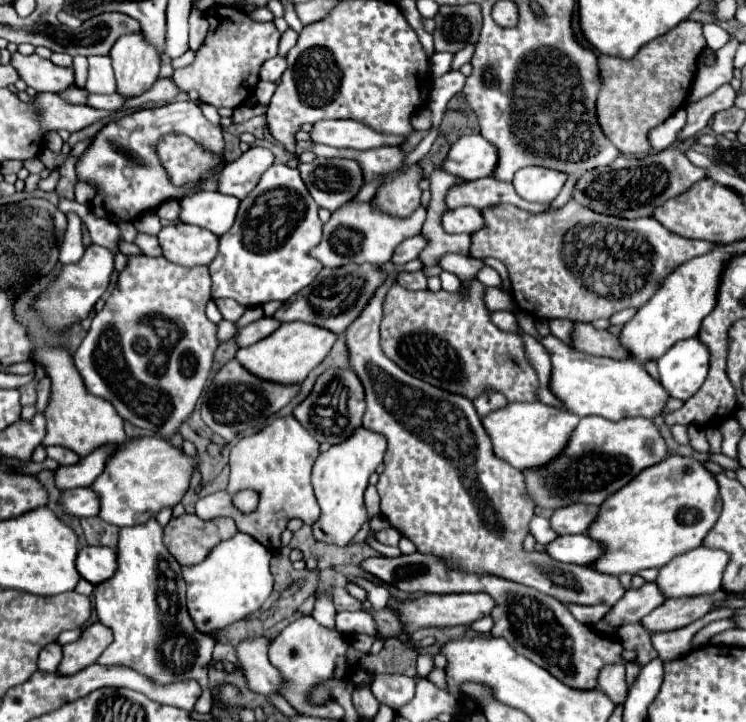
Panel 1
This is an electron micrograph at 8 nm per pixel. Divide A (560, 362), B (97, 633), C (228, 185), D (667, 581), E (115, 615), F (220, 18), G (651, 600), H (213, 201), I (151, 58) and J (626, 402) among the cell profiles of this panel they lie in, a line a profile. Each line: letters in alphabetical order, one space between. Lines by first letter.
A J
B
C
D
E
F
G
H
I

